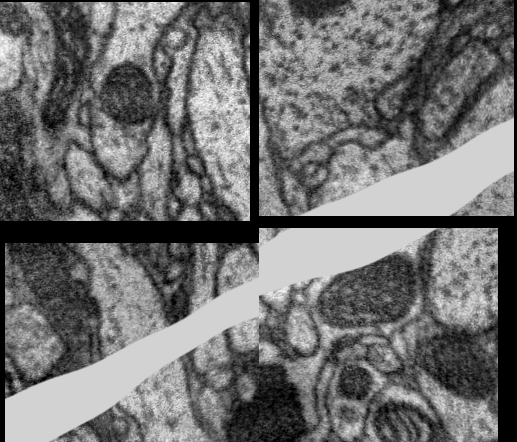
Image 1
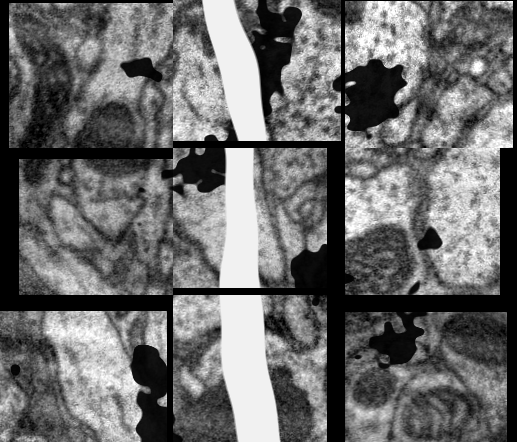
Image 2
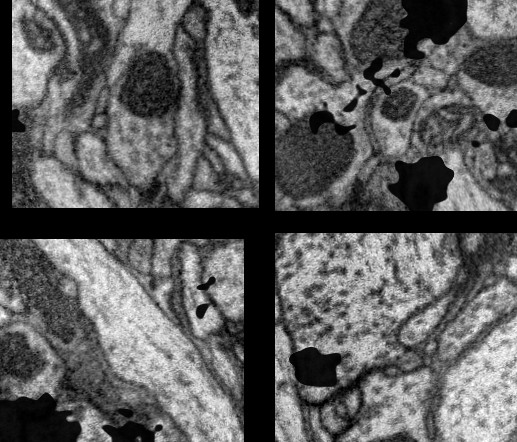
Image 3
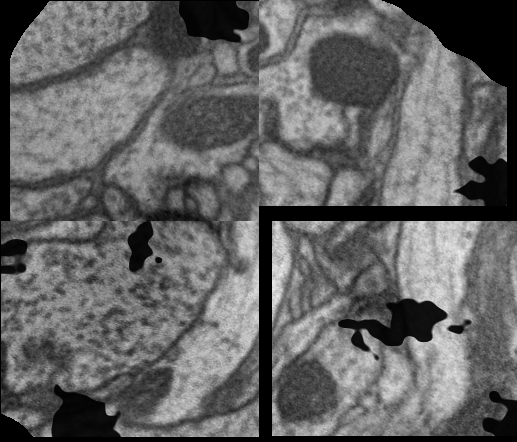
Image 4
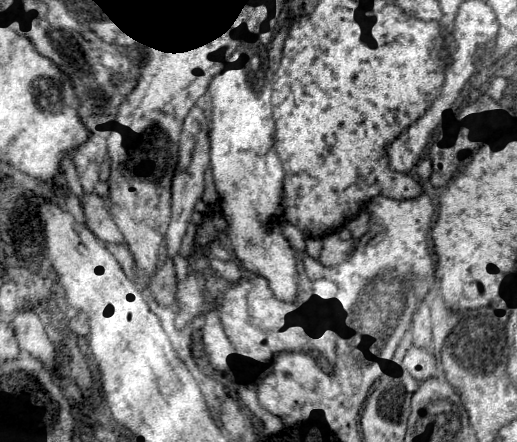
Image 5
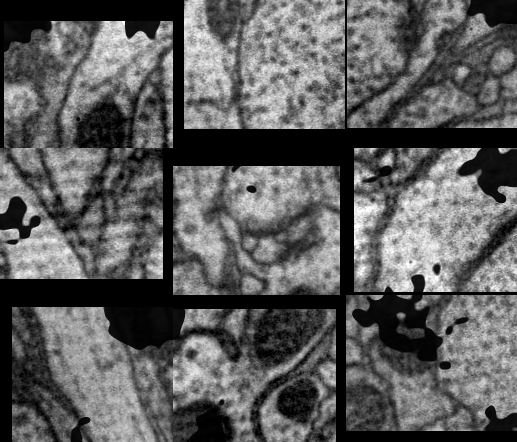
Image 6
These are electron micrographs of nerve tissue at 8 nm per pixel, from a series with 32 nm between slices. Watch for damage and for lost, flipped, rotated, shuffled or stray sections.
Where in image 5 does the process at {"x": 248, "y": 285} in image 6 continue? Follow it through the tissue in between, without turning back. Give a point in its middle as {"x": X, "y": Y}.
{"x": 324, "y": 291}

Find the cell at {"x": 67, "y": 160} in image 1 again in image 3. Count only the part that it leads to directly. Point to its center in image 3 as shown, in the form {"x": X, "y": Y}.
{"x": 94, "y": 166}

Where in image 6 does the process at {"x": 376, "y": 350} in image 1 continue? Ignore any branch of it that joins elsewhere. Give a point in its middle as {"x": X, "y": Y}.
{"x": 350, "y": 352}

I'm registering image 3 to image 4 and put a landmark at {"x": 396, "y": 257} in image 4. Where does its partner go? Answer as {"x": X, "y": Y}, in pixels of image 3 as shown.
{"x": 143, "y": 287}

